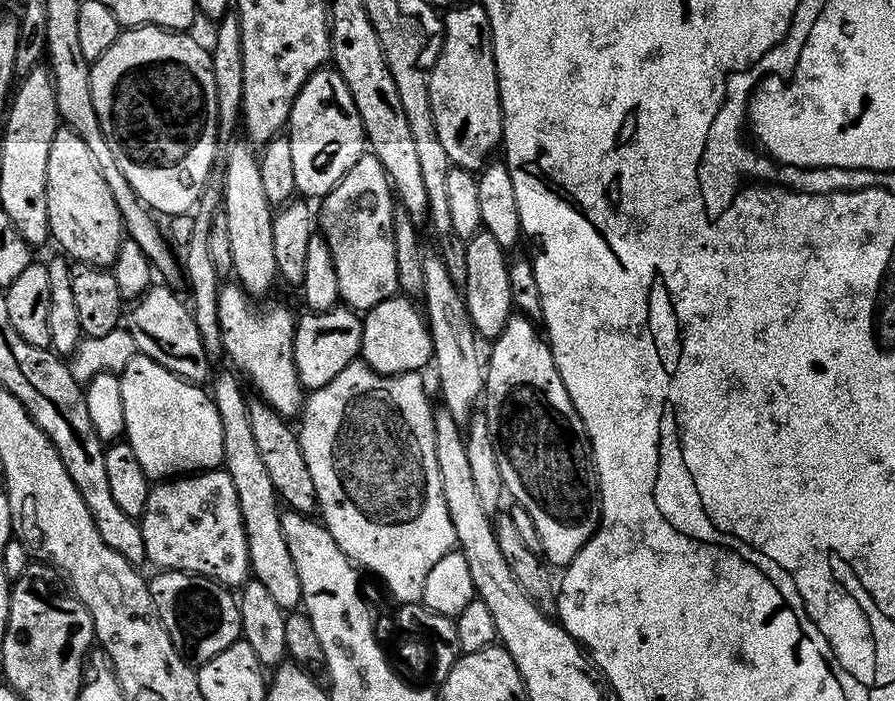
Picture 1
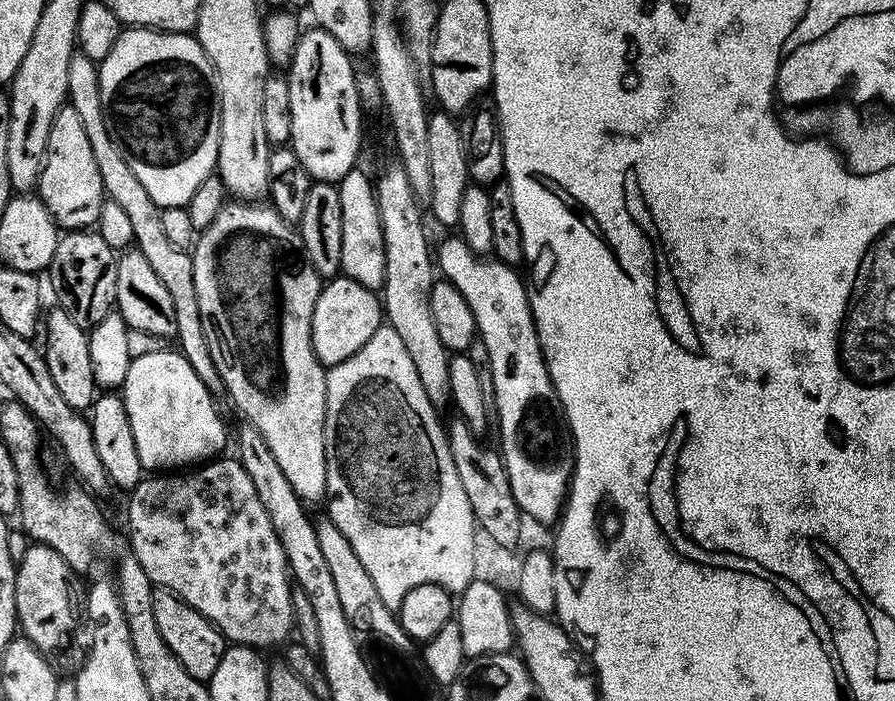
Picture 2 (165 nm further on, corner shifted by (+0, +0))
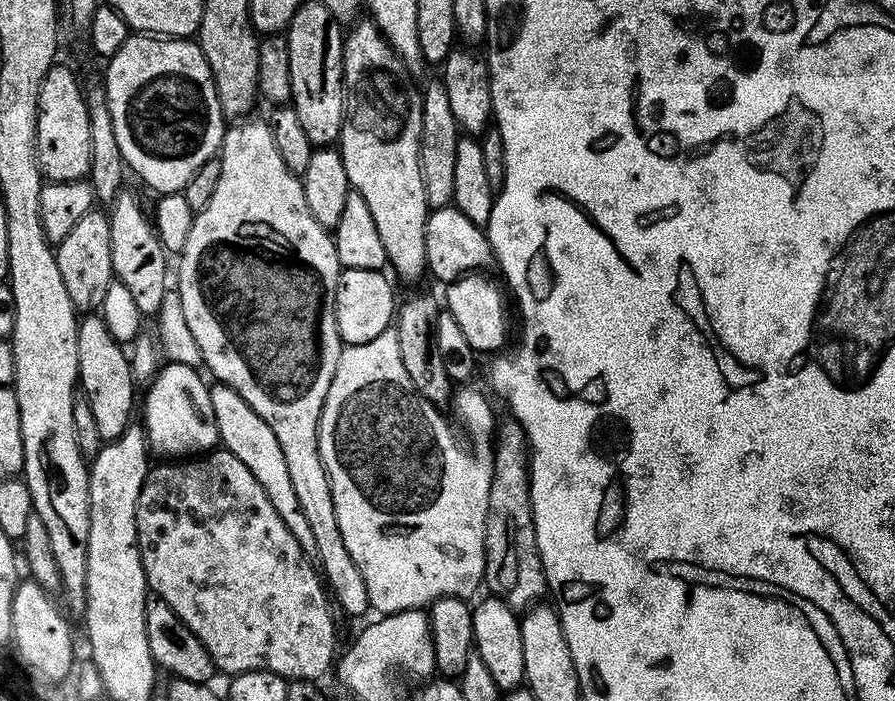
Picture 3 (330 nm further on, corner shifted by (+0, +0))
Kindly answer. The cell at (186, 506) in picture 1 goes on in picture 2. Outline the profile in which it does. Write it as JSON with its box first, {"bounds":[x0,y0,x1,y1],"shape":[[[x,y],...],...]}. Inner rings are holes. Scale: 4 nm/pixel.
{"bounds":[128,459,294,650],"shape":[[[213,459],[195,470],[184,470],[179,474],[145,475],[139,486],[131,489],[129,495],[132,496],[128,500],[128,536],[132,539],[130,547],[132,556],[138,558],[138,566],[142,566],[142,570],[146,570],[153,585],[167,588],[169,592],[175,592],[178,599],[185,600],[190,606],[194,606],[194,610],[198,610],[198,614],[202,614],[206,619],[212,621],[216,629],[223,634],[225,641],[236,646],[265,650],[264,648],[272,648],[275,644],[283,645],[289,639],[287,636],[293,635],[292,590],[294,581],[288,570],[288,559],[282,550],[282,542],[278,538],[278,534],[274,534],[274,526],[270,526],[270,518],[258,498],[258,490],[254,490],[254,482],[250,482],[250,474],[246,474],[239,459],[224,459]]]}

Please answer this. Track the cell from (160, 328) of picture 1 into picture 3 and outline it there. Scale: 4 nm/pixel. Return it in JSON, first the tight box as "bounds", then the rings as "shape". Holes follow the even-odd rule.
{"bounds":[108,191,169,318],"shape":[[[120,191],[110,205],[108,221],[112,274],[115,279],[122,282],[122,286],[130,289],[141,317],[152,318],[159,312],[162,298],[166,294],[164,271],[168,268],[169,257],[161,246],[159,238],[156,237],[156,229],[152,227],[149,215],[140,209],[139,198],[128,191]]]}

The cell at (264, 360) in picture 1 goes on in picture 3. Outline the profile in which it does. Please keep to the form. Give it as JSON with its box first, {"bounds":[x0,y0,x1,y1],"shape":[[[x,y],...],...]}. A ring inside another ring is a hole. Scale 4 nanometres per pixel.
{"bounds":[178,118,370,616],"shape":[[[244,118],[233,123],[236,125],[233,128],[231,125],[225,131],[224,141],[220,143],[218,159],[222,166],[222,174],[218,174],[218,186],[214,190],[210,202],[206,202],[204,209],[193,215],[190,235],[186,238],[186,246],[178,254],[178,260],[180,260],[180,289],[178,289],[180,309],[182,310],[182,318],[186,318],[186,326],[190,326],[190,334],[194,334],[194,342],[198,342],[198,350],[202,350],[203,367],[209,368],[216,375],[215,379],[219,383],[230,386],[238,394],[242,394],[242,398],[246,398],[246,406],[250,406],[250,410],[254,410],[254,414],[258,414],[258,418],[262,418],[262,422],[266,422],[266,426],[270,426],[270,430],[274,430],[275,436],[278,437],[278,446],[282,446],[282,454],[286,454],[286,466],[292,485],[294,485],[298,503],[302,505],[302,514],[306,514],[310,530],[314,533],[315,559],[318,561],[318,568],[322,573],[327,591],[339,611],[341,608],[348,616],[360,616],[370,608],[366,582],[363,581],[358,566],[354,566],[354,558],[350,558],[350,550],[346,550],[346,542],[342,542],[342,530],[338,530],[338,514],[334,514],[334,498],[330,490],[326,466],[320,457],[320,415],[324,409],[326,394],[330,390],[330,382],[334,382],[334,374],[342,347],[336,321],[336,287],[342,265],[338,258],[333,233],[322,227],[318,218],[314,218],[314,214],[310,214],[310,206],[306,206],[301,177],[290,171],[286,162],[282,162],[282,158],[278,155],[278,146],[274,146],[274,134],[270,134],[267,123],[263,119],[252,119]]]}

